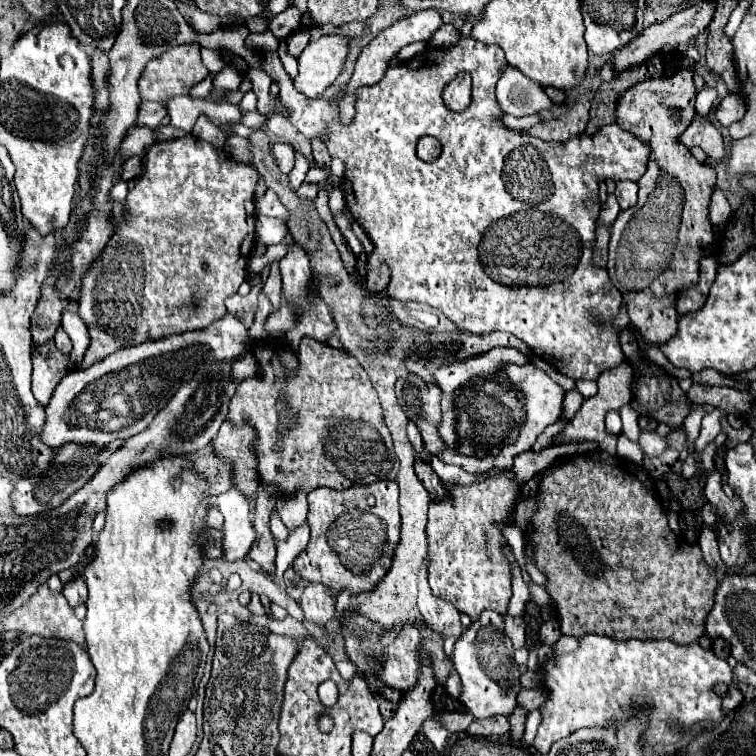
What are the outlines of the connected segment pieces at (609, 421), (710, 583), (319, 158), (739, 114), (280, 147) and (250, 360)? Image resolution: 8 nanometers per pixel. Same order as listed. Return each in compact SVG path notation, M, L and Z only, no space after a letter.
M610 411L606 415L606 429L608 433L612 435L620 435L620 429L622 429L622 421L620 421L620 415L616 411Z
M590 451L584 455L572 457L564 465L550 467L550 471L544 473L544 479L540 483L540 491L538 491L536 499L538 499L538 511L534 513L532 527L526 535L534 541L534 547L536 547L536 553L534 553L536 567L548 577L546 591L552 597L554 617L558 619L564 635L582 637L588 633L596 633L596 635L612 637L616 641L624 641L624 639L670 639L678 645L696 643L704 635L704 619L714 605L714 593L718 587L716 573L706 565L698 545L690 545L682 537L676 537L672 533L672 529L668 527L666 515L664 515L664 511L656 499L656 491L654 491L654 483L650 479L650 473L646 469L640 469L630 459L624 459L620 455L608 455L606 451Z
M314 139L314 141L312 141L312 155L314 155L314 161L316 161L320 167L330 163L328 149L326 149L326 145L322 145L322 141L318 141L318 139Z
M732 93L732 95L728 95L726 99L720 101L720 105L718 105L718 109L716 109L714 115L716 115L716 121L718 121L720 125L728 127L728 125L740 121L740 119L744 117L744 113L746 113L746 103L744 99L740 97L740 95Z
M274 143L272 145L272 152L275 160L283 173L289 174L294 167L295 152L293 147L288 143Z
M246 353L238 361L232 363L232 378L236 381L242 381L246 377L256 377L258 375L258 361L254 355Z

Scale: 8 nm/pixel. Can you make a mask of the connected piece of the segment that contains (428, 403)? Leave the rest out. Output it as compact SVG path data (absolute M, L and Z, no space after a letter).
M410 373L408 381L398 381L396 397L398 397L398 403L404 409L406 417L418 425L426 451L430 455L442 453L446 449L446 443L442 441L442 437L438 433L438 425L442 421L440 387L428 385L424 381L420 381L418 375Z

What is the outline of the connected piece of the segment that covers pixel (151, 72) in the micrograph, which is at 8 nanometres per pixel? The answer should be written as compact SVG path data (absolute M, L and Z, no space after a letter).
M184 43L184 45L168 49L166 53L150 59L146 69L140 75L138 87L140 87L142 99L158 101L158 103L162 103L166 107L168 99L172 99L176 95L188 95L190 89L196 83L200 83L206 75L208 75L208 69L204 67L204 63L200 59L200 45L198 43Z

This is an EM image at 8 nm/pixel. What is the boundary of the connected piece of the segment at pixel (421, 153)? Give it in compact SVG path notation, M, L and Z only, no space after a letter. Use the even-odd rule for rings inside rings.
M422 137L418 141L418 157L422 161L434 161L438 155L440 155L440 147L434 137Z

